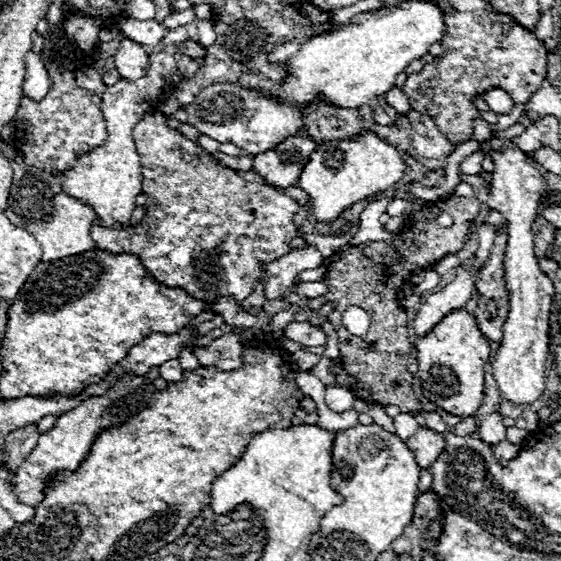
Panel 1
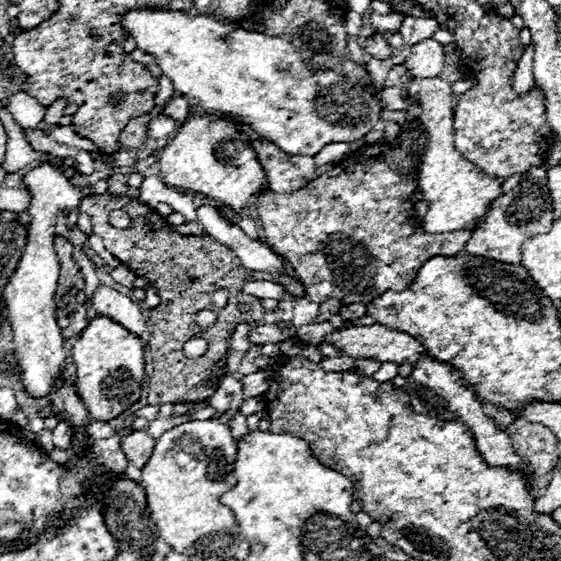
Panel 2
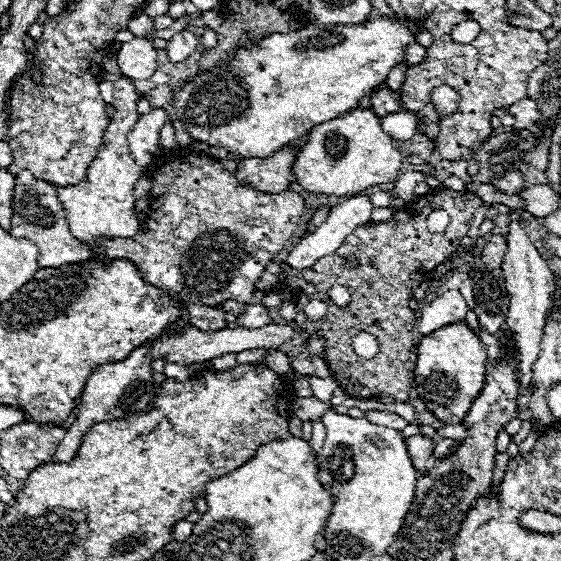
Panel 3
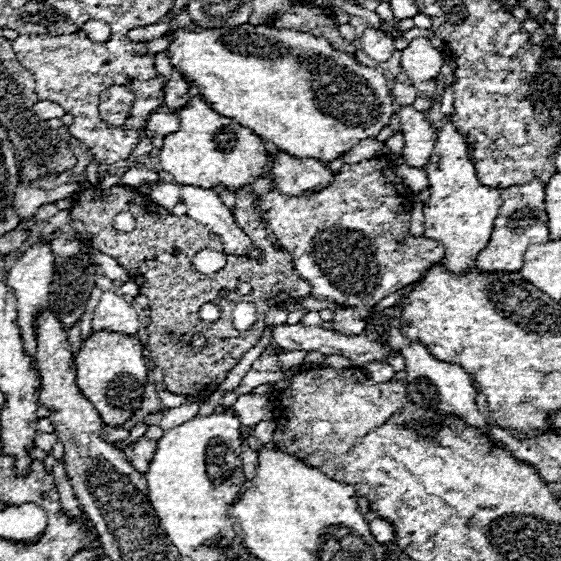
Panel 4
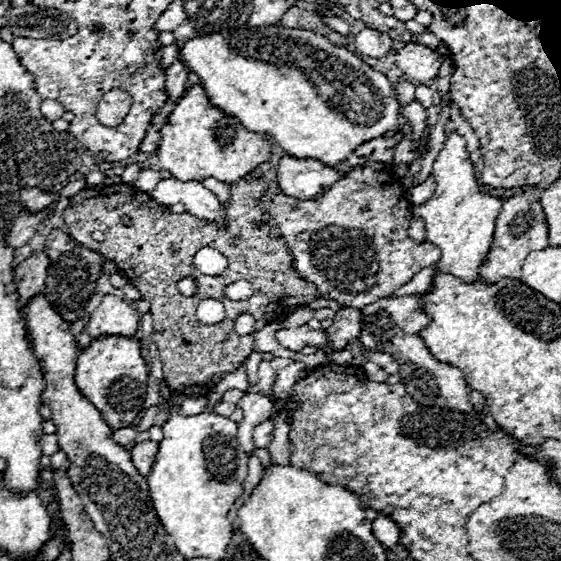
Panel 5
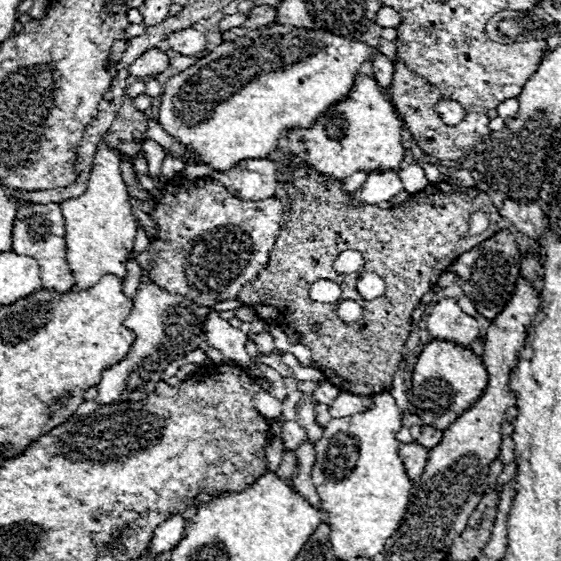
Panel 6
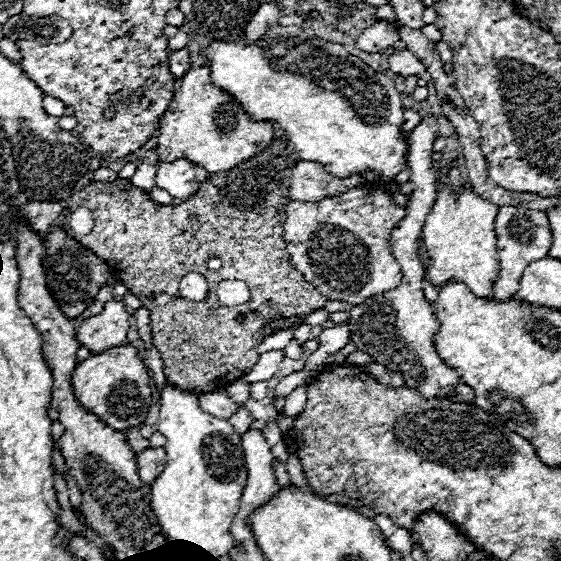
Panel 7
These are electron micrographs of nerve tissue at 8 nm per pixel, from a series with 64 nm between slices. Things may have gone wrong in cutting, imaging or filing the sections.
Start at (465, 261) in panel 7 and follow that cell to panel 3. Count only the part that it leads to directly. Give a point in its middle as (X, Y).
(104, 205)

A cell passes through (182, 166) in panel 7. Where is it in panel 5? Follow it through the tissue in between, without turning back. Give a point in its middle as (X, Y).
(200, 204)

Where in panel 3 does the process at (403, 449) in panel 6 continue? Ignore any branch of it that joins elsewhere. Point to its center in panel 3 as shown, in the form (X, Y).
(420, 447)

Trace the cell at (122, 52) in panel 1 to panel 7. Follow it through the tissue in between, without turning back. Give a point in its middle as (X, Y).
(402, 62)

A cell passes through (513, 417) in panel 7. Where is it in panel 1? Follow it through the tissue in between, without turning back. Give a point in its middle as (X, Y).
(76, 319)

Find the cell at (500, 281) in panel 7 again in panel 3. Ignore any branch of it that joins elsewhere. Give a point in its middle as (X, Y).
(38, 214)

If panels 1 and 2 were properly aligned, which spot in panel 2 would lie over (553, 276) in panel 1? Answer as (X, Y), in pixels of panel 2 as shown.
(7, 276)

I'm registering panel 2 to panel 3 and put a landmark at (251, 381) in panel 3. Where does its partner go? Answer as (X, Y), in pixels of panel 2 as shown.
(309, 381)

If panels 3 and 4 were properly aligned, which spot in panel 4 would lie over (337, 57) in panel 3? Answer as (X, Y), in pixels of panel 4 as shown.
(223, 57)

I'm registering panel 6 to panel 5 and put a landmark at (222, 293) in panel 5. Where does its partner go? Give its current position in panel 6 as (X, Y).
(338, 293)

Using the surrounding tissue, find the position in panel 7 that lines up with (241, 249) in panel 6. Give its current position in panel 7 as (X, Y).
(319, 249)

